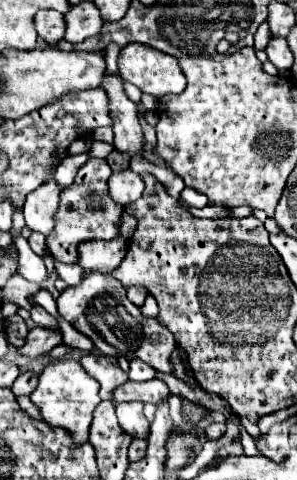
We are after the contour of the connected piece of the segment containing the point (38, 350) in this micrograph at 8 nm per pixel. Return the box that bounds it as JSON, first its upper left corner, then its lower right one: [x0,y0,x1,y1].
[18,328,62,358]

